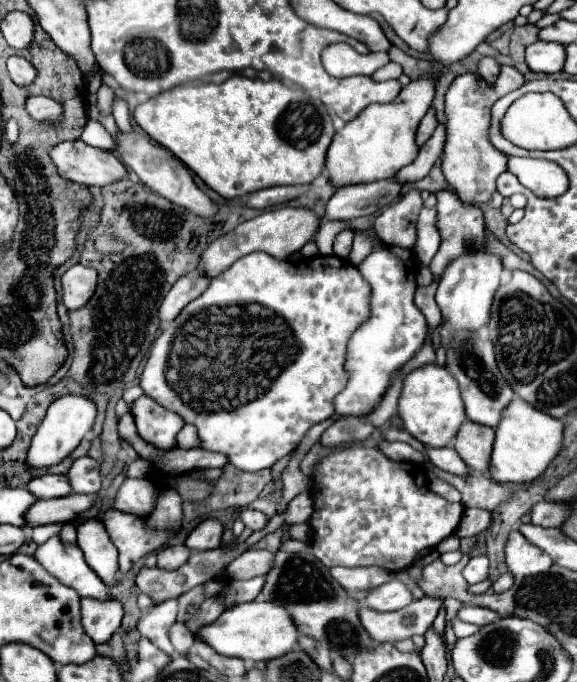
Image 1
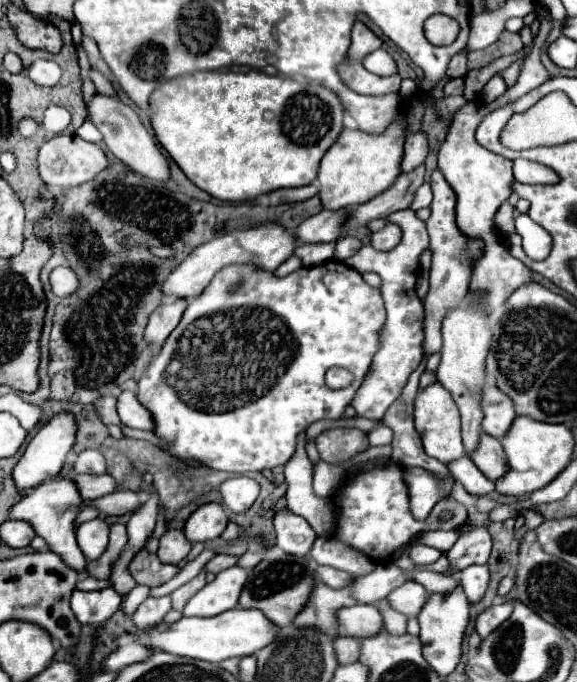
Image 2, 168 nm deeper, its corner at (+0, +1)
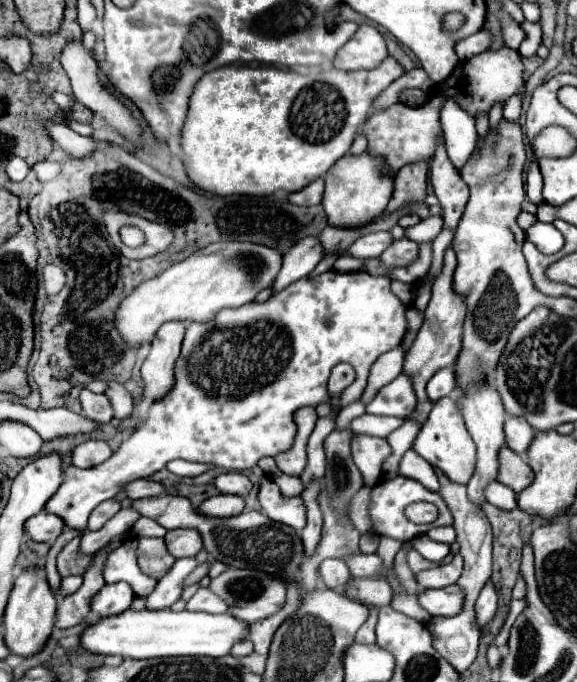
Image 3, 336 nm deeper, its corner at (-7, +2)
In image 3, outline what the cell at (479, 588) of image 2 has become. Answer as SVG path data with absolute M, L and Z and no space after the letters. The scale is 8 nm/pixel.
M488 580L484 584L484 590L480 592L478 600L476 600L476 622L478 626L484 626L496 612L496 602L498 602L498 596L496 596L496 588L492 586L492 582Z

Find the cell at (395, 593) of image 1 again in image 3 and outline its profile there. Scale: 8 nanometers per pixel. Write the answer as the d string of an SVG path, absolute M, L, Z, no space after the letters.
M452 584L440 590L420 590L418 602L432 616L454 616L462 608L464 594L456 584Z

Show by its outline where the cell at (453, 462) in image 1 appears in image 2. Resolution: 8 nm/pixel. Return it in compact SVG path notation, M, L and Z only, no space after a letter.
M469 457L457 459L457 463L449 463L449 471L455 481L461 481L467 493L477 497L487 497L495 493L495 483L489 481L473 463Z

